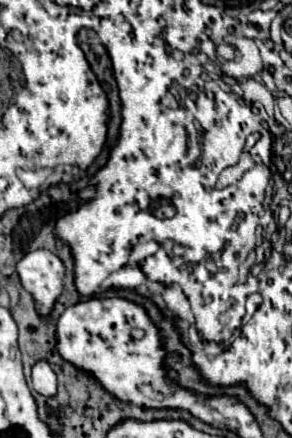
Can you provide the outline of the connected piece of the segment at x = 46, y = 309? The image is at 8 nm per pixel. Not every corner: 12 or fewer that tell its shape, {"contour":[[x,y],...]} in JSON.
{"contour":[[48,249],[18,263],[36,313],[48,317],[64,283],[65,266]]}

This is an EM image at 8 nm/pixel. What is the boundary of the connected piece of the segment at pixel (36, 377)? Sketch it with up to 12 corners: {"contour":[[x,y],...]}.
{"contour":[[48,359],[32,367],[32,385],[44,397],[56,395],[56,373]]}

